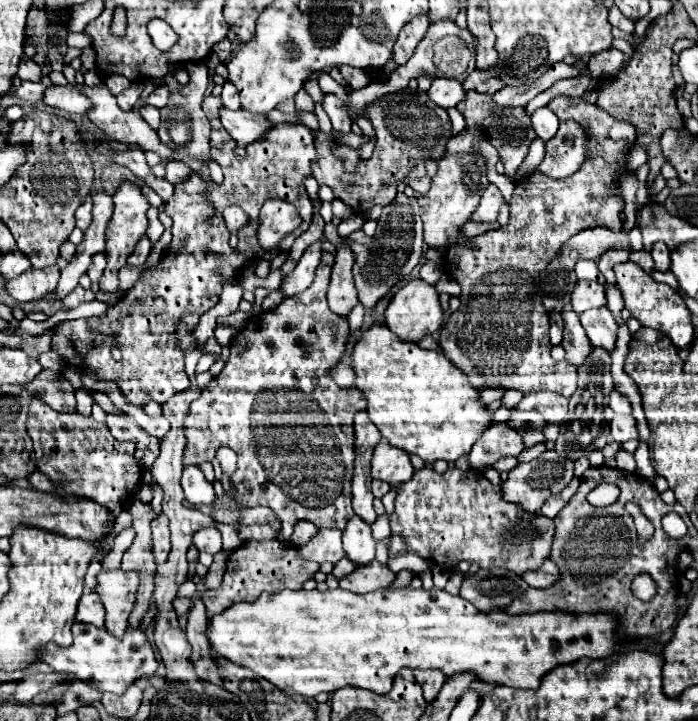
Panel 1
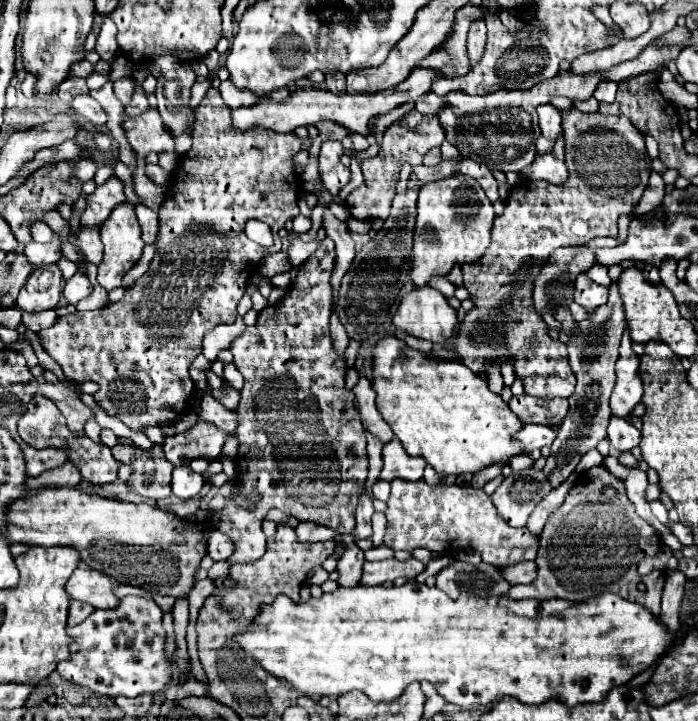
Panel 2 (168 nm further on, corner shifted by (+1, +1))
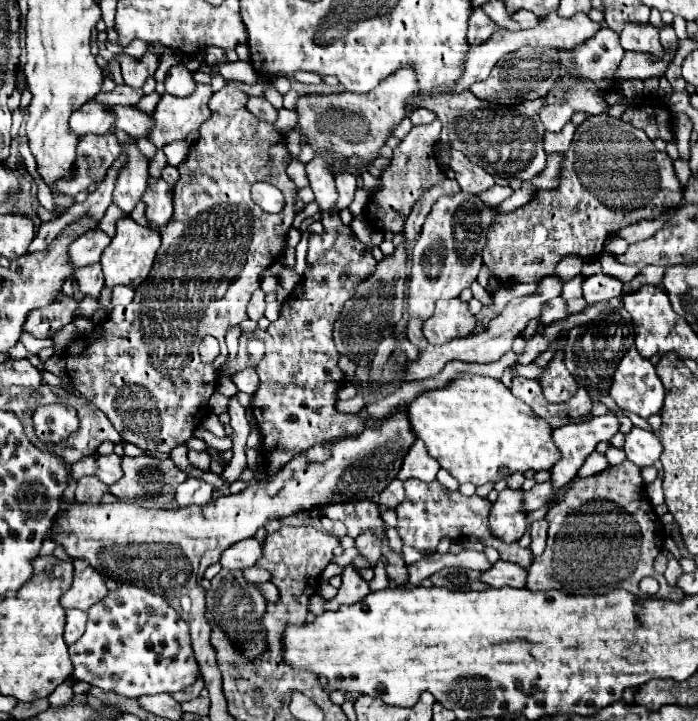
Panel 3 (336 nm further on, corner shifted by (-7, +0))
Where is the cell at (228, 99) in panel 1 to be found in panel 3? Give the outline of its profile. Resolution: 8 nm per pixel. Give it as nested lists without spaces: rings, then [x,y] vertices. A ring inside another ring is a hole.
[[[250,98],[246,106],[248,106],[248,110],[250,110],[256,118],[260,118],[260,120],[264,120],[264,122],[274,124],[276,118],[278,118],[276,108],[274,108],[266,98]]]

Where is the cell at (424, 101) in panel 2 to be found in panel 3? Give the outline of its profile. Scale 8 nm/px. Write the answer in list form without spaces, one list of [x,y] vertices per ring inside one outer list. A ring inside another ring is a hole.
[[[416,108],[408,114],[408,118],[412,120],[412,124],[430,124],[436,116],[434,116],[434,112],[430,112],[426,108]]]

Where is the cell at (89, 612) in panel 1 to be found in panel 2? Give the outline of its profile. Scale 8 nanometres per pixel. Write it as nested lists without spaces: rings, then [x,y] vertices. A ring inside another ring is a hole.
[[[72,601],[70,605],[70,611],[68,611],[68,625],[78,625],[82,623],[90,613],[94,613],[94,607],[92,605],[86,605],[82,601]]]

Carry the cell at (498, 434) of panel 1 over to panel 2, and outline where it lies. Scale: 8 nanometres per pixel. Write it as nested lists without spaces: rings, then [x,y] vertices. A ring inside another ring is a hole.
[[[526,423],[518,433],[514,433],[514,441],[524,447],[524,451],[534,451],[542,449],[544,445],[552,445],[556,433],[546,427],[546,425],[536,425],[536,423]]]

